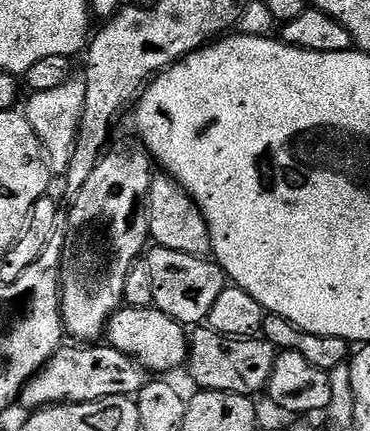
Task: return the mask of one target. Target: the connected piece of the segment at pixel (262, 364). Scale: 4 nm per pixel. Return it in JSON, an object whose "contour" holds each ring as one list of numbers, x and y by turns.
{"contour":[[196,326,190,332,186,369,197,389,255,397,256,392,263,393,267,389,277,355,278,349,263,338,235,340,207,326]]}

